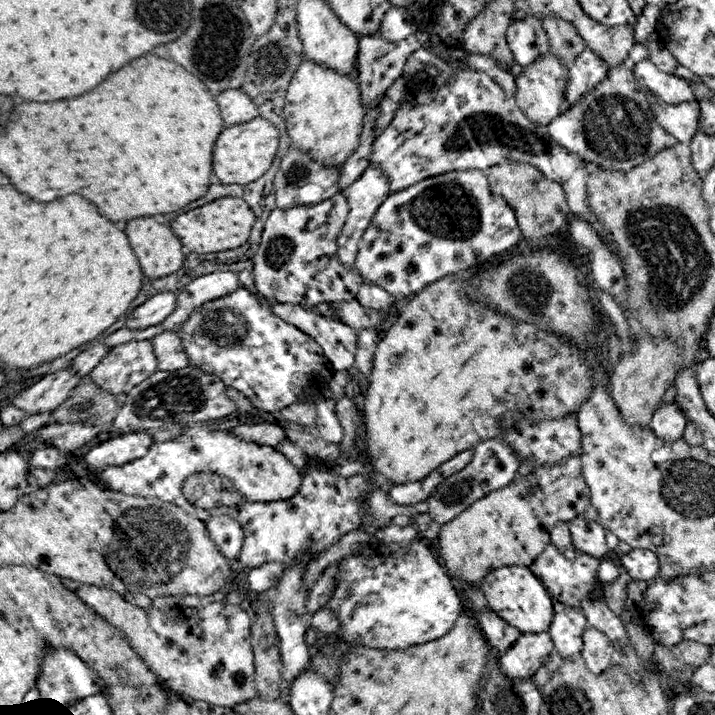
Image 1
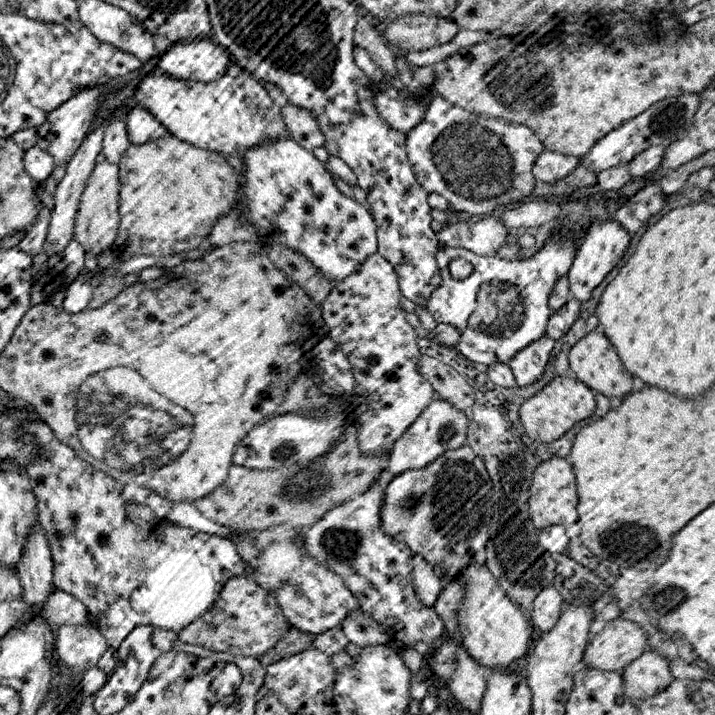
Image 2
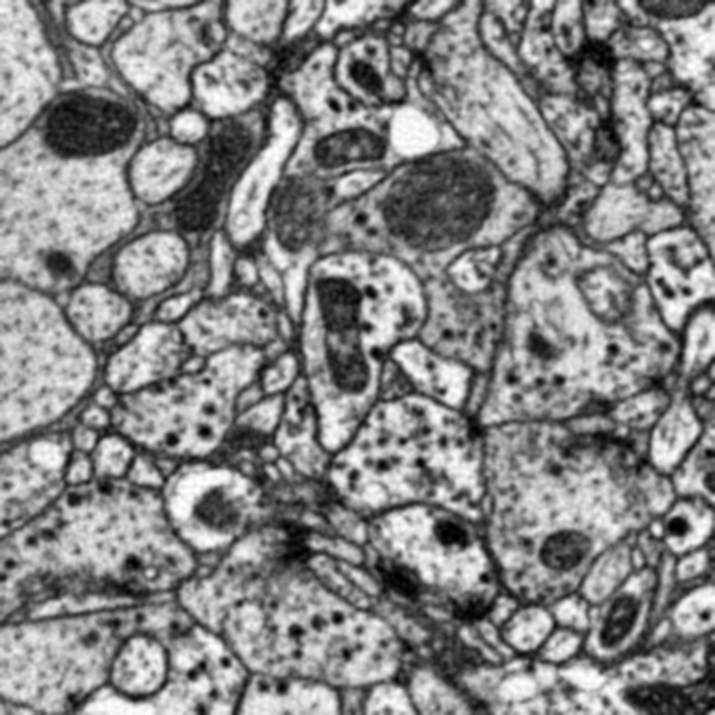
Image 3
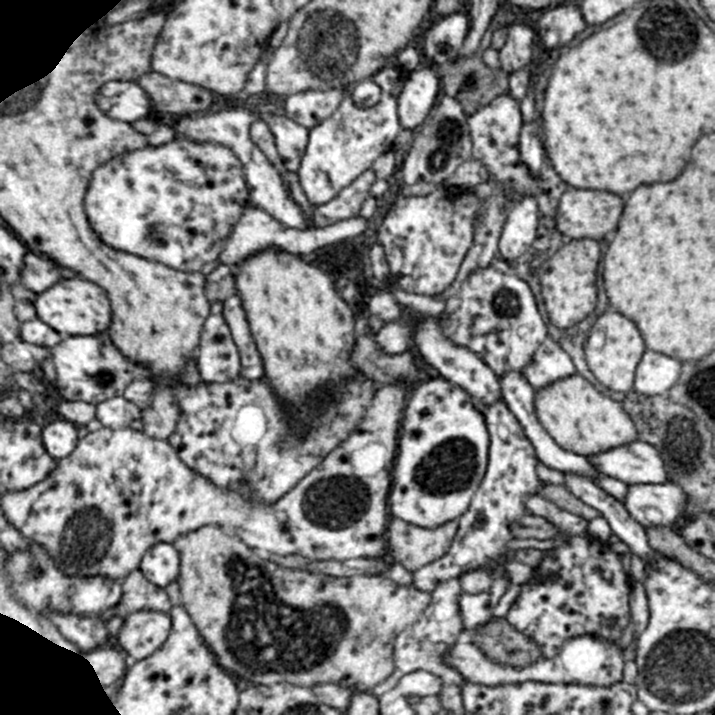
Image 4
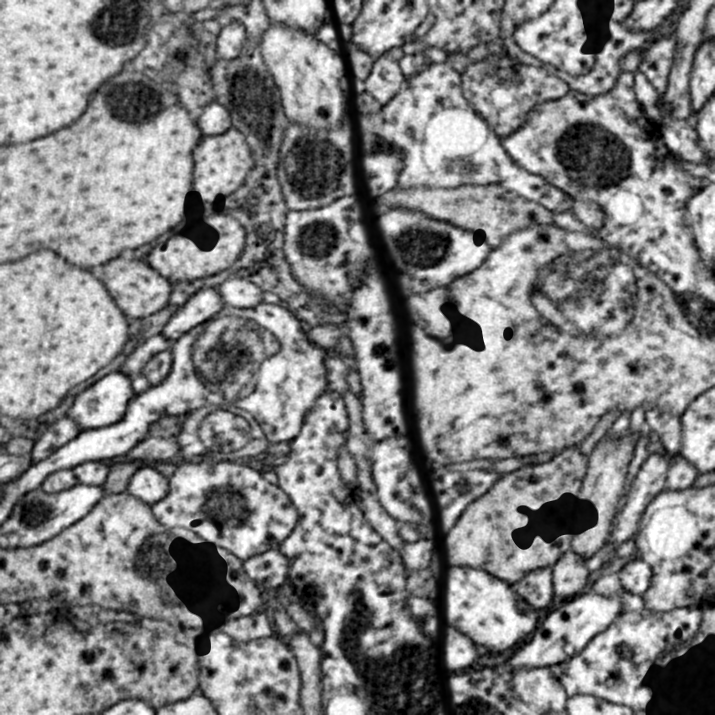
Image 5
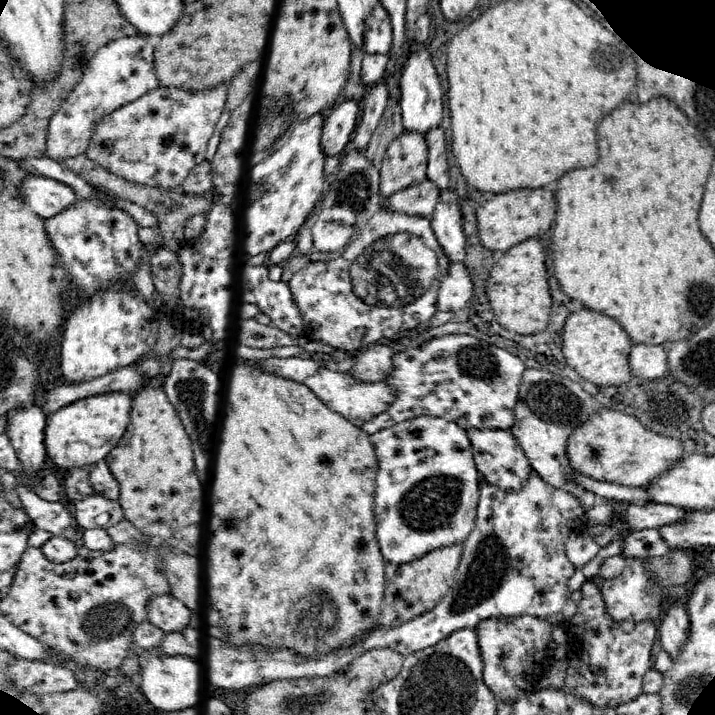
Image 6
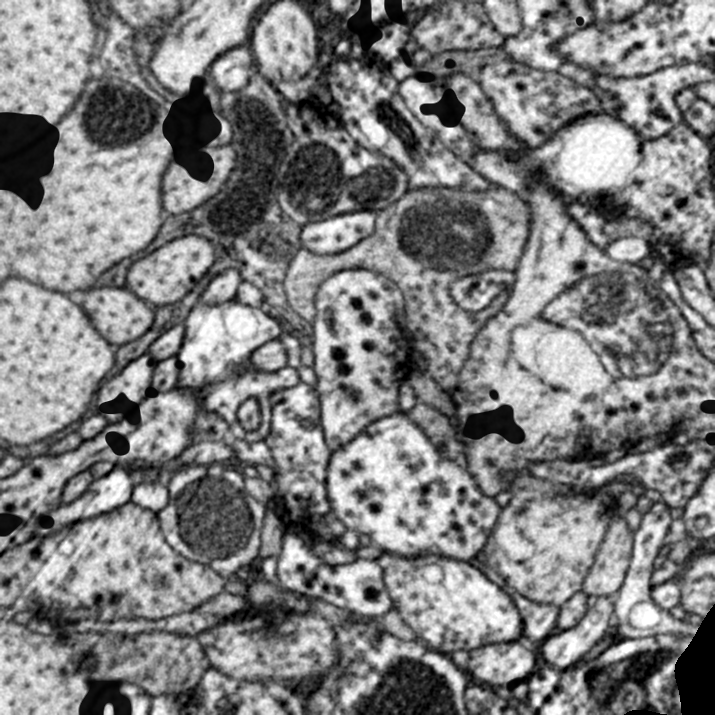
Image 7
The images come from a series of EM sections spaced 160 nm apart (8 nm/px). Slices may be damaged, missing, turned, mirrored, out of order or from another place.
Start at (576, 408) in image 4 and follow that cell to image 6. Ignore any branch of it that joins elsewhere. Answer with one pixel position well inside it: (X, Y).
(612, 448)

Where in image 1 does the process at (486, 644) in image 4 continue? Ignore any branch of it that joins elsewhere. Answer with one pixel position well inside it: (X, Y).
(564, 40)

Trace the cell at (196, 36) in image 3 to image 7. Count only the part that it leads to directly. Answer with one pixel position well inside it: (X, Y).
(220, 21)

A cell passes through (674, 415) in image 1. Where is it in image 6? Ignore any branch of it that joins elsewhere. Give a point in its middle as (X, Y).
(166, 614)

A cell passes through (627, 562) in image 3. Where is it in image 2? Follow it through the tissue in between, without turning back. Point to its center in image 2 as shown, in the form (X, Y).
(95, 229)

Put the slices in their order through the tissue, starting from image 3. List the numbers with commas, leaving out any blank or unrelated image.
3, 7, 2, 5, 6, 1, 4

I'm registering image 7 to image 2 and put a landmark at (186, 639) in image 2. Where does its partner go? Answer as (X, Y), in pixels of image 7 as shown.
(594, 101)

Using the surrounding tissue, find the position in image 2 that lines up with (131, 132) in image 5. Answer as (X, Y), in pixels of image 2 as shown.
(622, 522)

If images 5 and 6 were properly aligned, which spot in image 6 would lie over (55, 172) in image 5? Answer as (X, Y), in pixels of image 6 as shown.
(662, 189)

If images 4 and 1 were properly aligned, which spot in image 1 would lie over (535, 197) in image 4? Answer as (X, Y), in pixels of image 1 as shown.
(168, 294)

